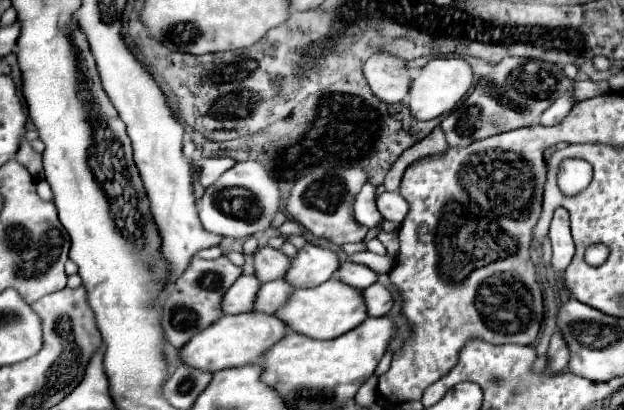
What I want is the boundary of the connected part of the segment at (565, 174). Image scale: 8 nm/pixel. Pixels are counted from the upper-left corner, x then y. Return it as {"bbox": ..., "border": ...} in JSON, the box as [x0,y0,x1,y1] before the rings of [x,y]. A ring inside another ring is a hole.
{"bbox":[558,159,592,195],"border":[[[566,159],[558,171],[558,185],[562,193],[576,195],[588,187],[592,179],[592,165],[584,159]]]}

